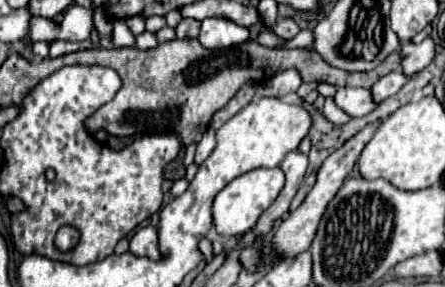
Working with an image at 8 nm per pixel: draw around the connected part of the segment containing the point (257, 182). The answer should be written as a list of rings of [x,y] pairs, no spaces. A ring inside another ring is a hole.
[[[261,167],[233,179],[223,191],[219,191],[213,203],[213,223],[217,233],[225,237],[233,237],[253,229],[259,215],[277,199],[283,185],[285,185],[285,173],[281,171],[281,167],[273,167],[273,169]]]

